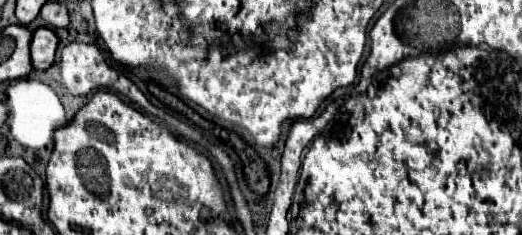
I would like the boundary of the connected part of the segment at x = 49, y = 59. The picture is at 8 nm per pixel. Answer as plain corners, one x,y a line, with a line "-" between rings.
37,28
31,42
31,60
35,70
47,70
55,60
55,50
59,46
59,38
49,28

